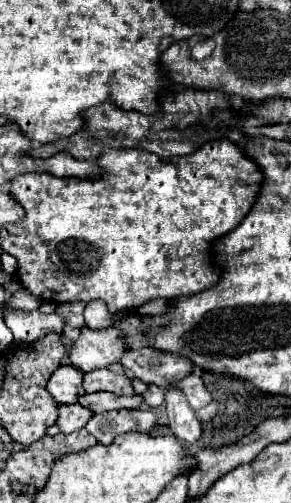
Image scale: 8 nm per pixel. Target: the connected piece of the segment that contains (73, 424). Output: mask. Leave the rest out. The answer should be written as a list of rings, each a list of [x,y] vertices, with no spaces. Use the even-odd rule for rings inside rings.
[[[68,404],[60,406],[60,416],[58,416],[58,426],[64,434],[70,434],[74,430],[80,430],[86,426],[88,418],[92,418],[92,410],[80,406],[80,404]]]

